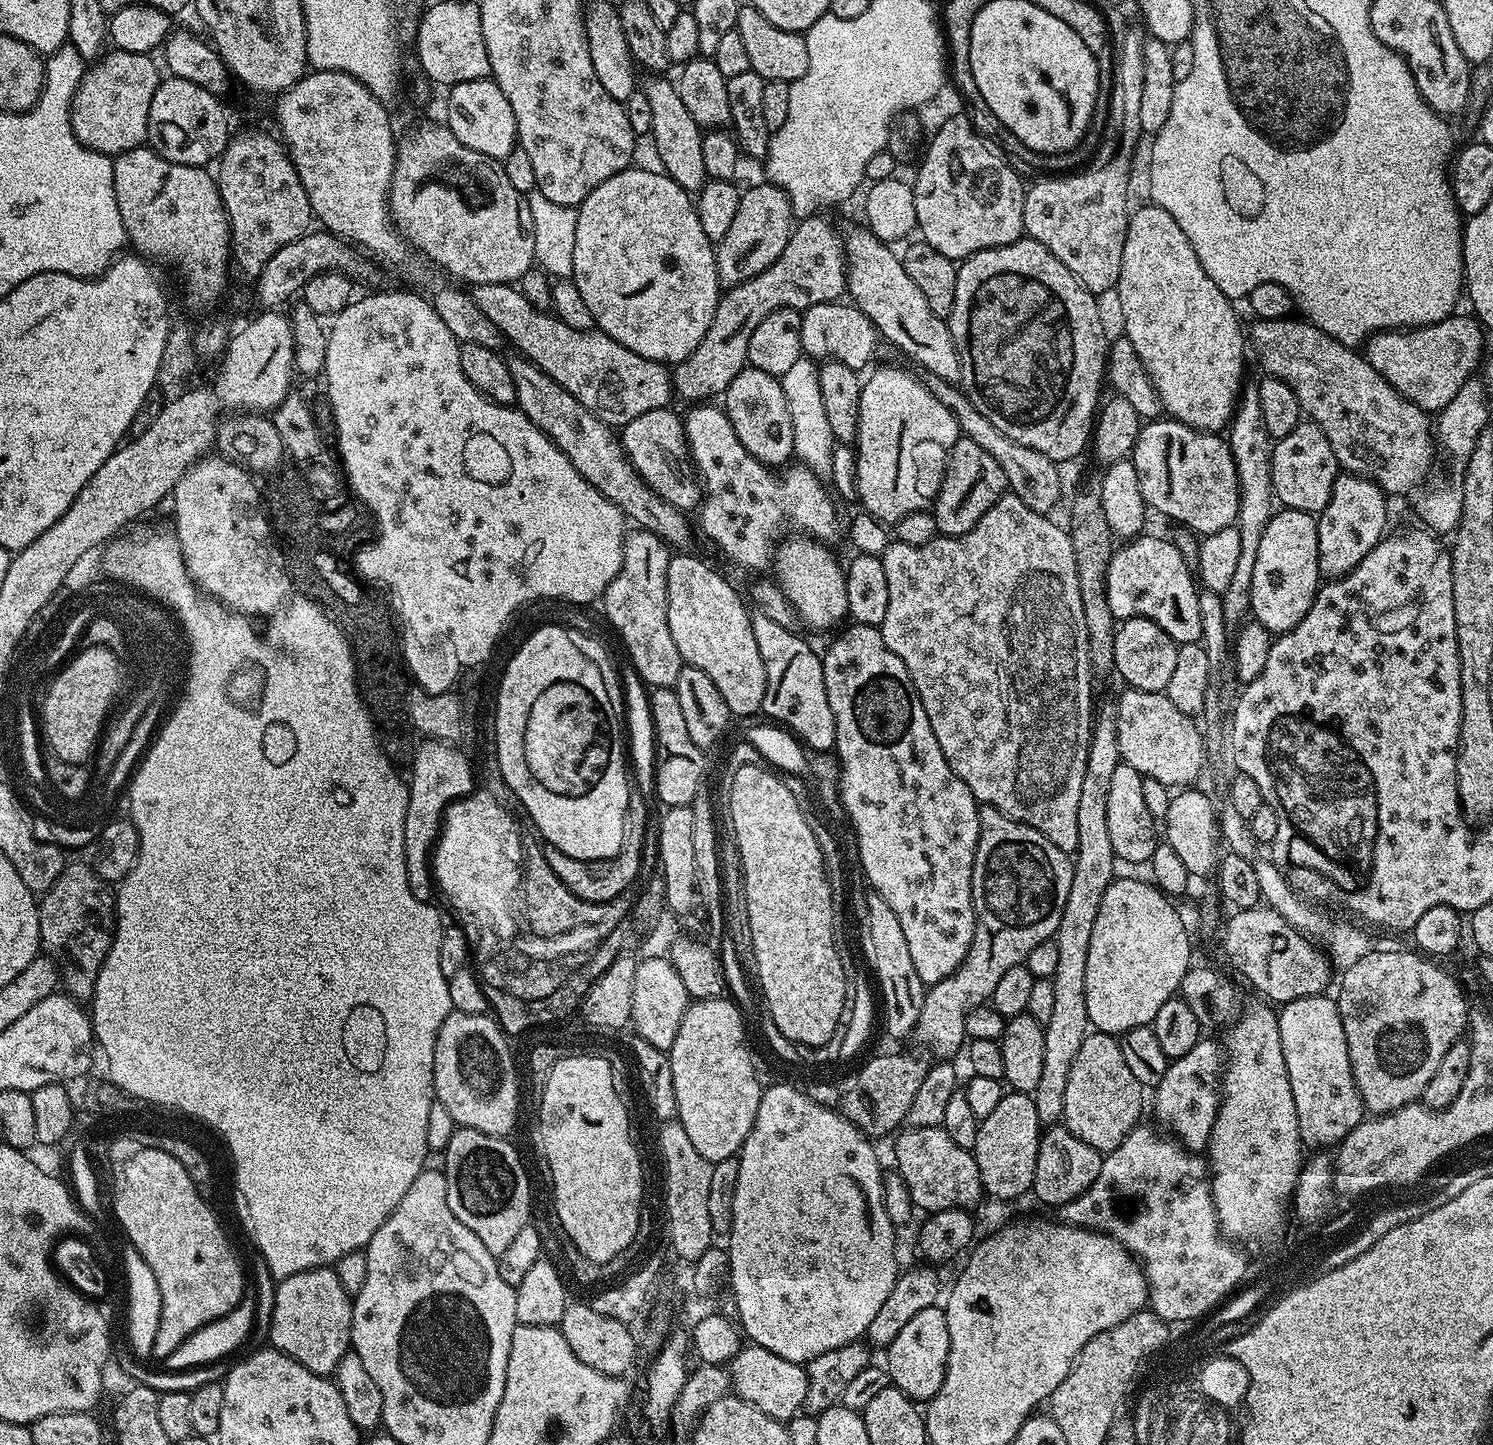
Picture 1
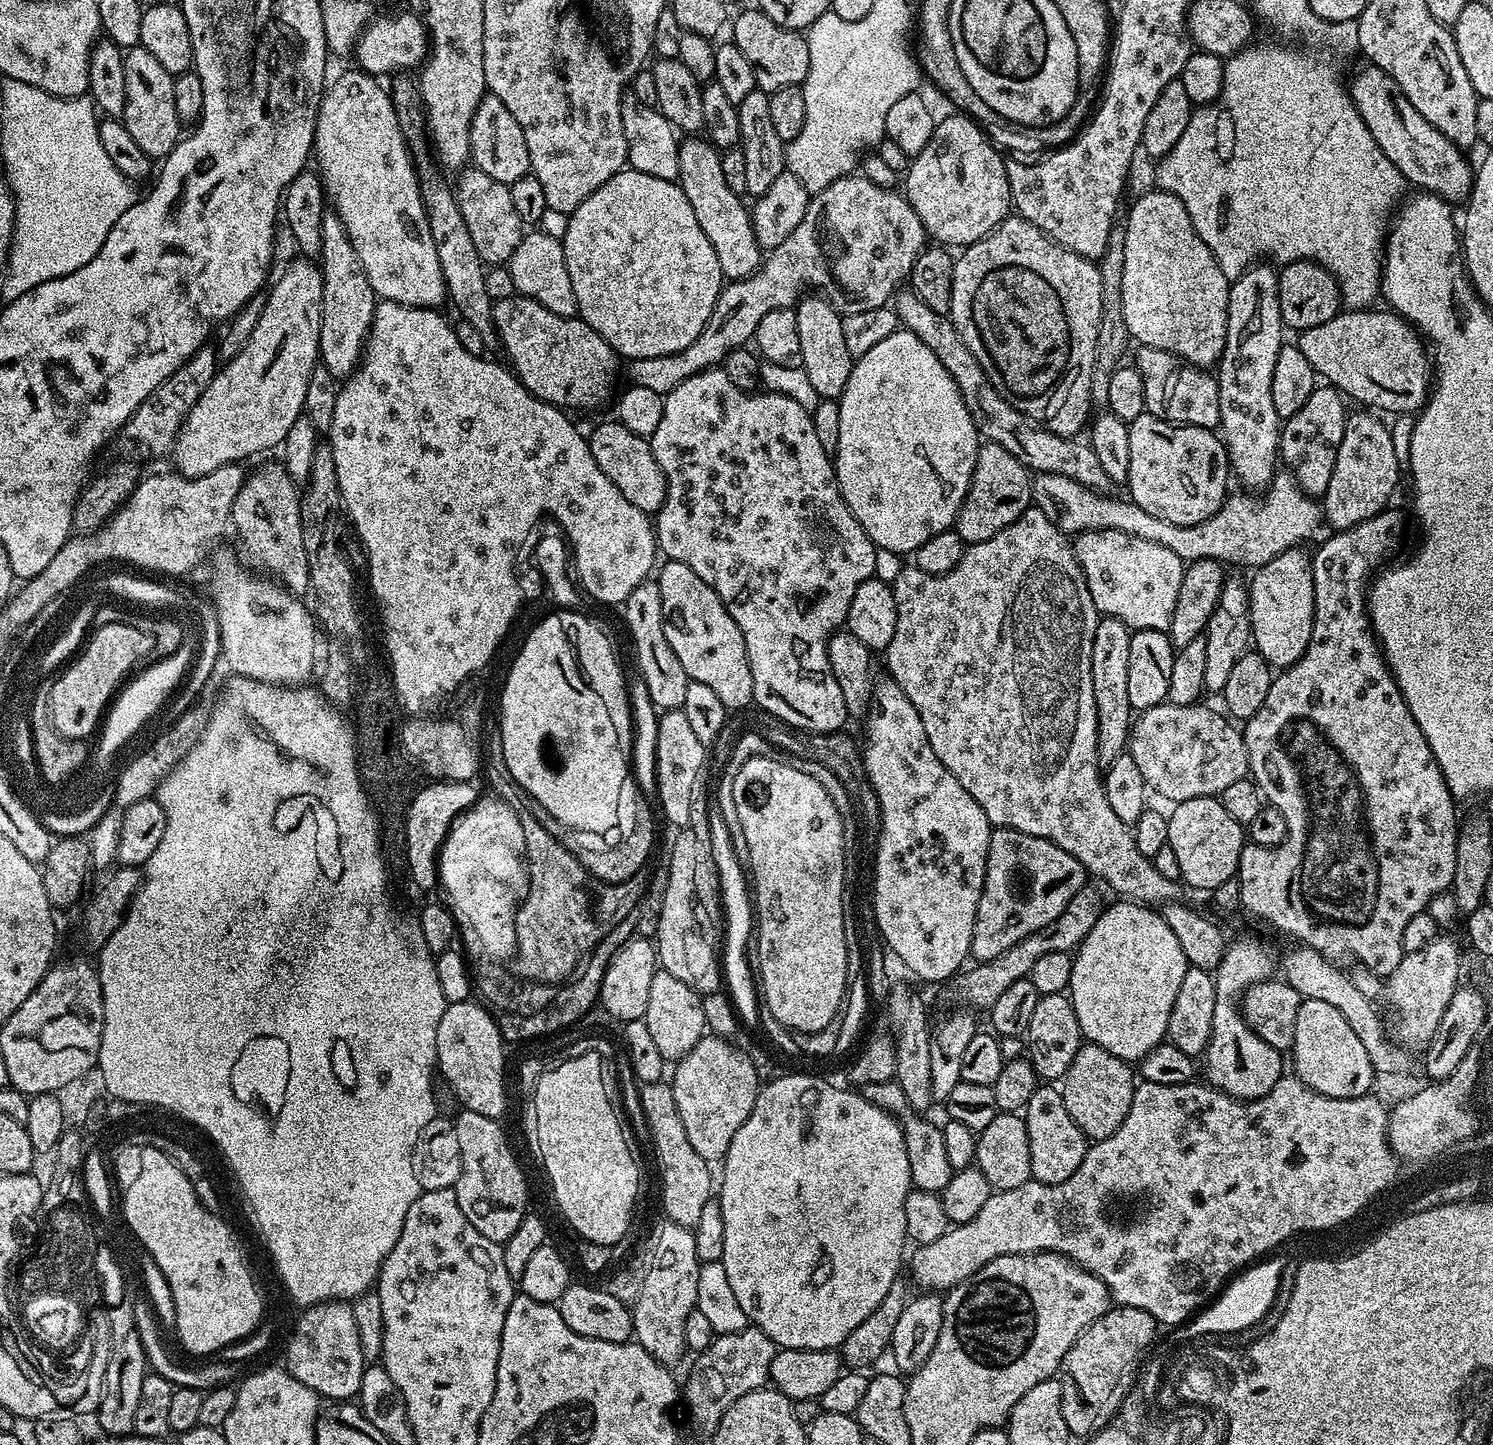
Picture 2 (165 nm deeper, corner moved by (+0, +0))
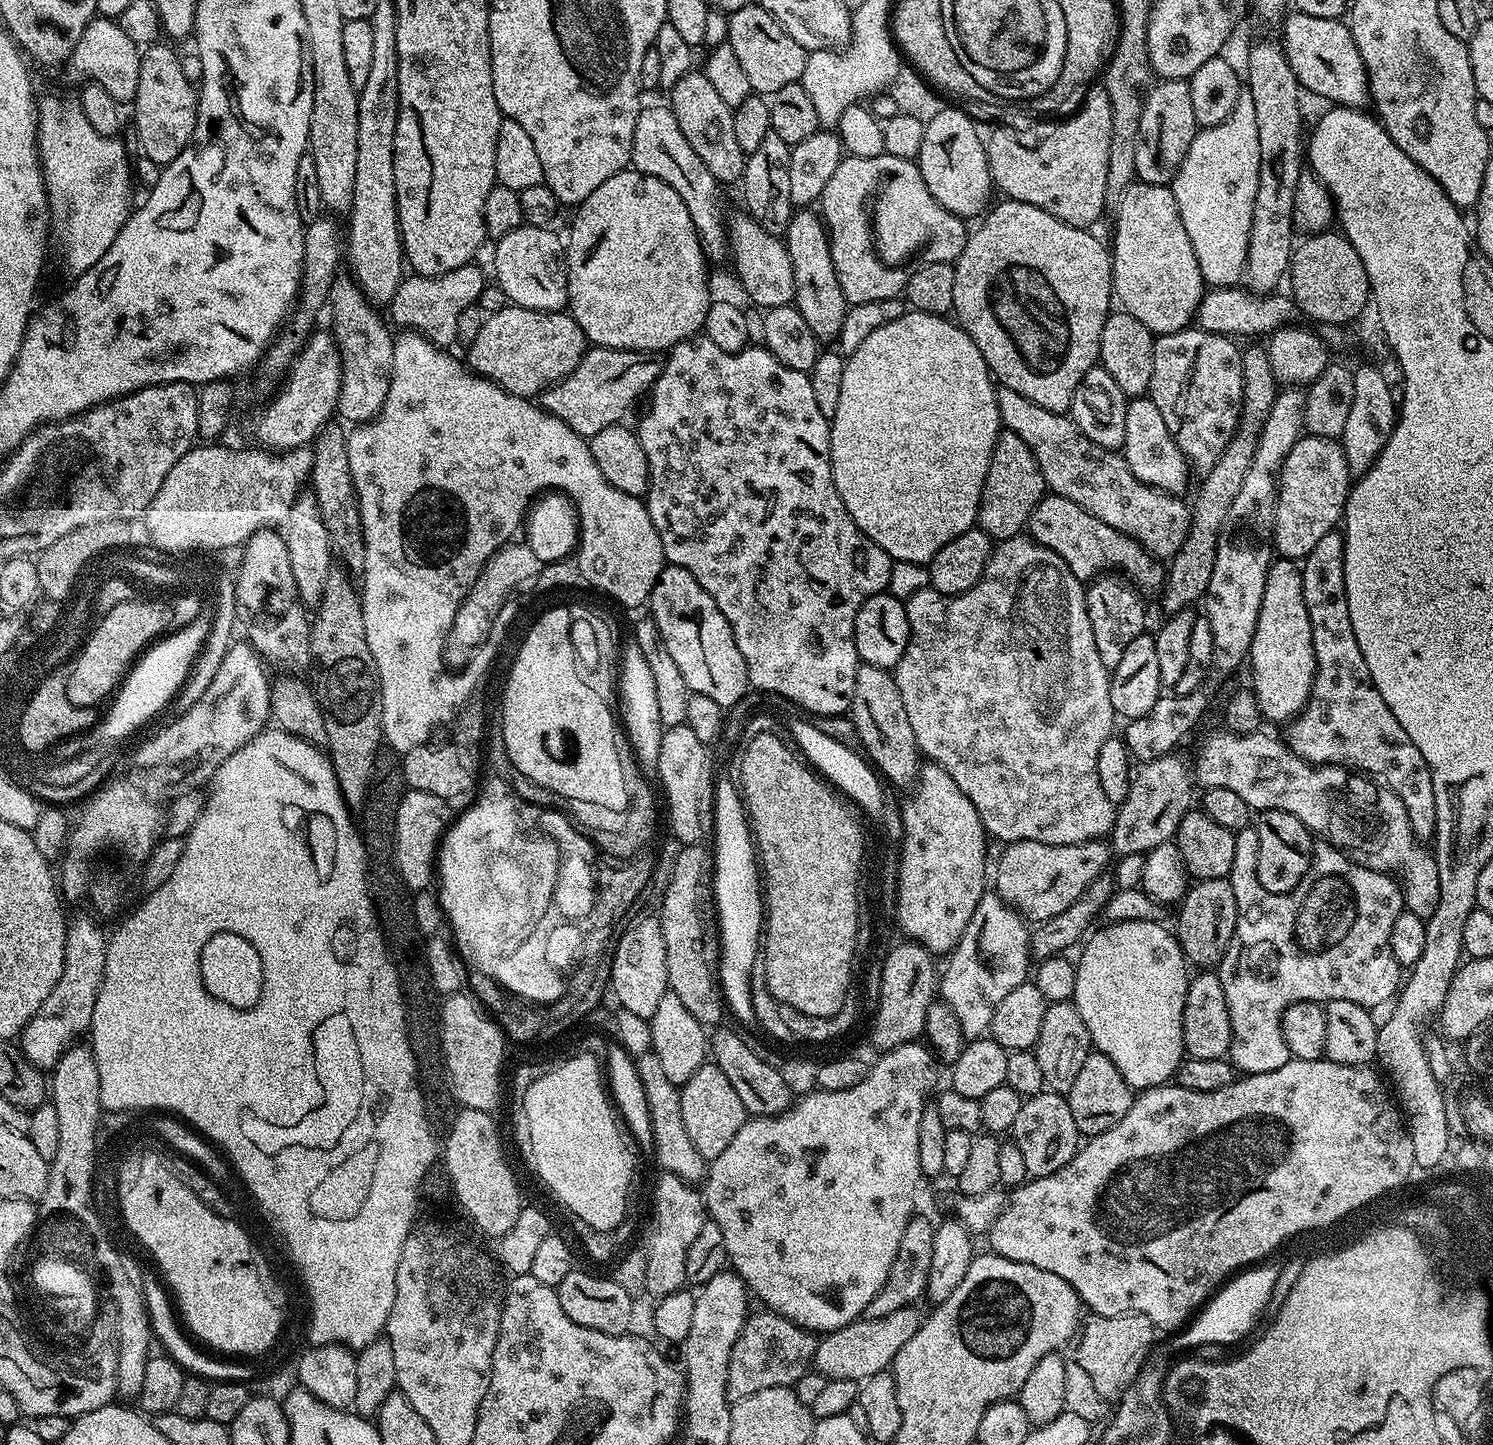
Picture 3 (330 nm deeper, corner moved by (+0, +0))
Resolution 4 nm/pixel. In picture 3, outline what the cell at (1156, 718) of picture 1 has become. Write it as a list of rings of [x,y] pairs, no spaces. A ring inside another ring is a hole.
[[[1219,730],[1213,736],[1208,736],[1200,744],[1200,749],[1196,752],[1196,762],[1194,760],[1194,777],[1195,783],[1201,789],[1217,788],[1218,786],[1226,786],[1226,790],[1234,790],[1234,794],[1239,794],[1253,810],[1263,810],[1273,808],[1274,810],[1286,810],[1290,814],[1297,816],[1309,830],[1315,834],[1321,841],[1332,844],[1342,852],[1346,852],[1348,857],[1356,864],[1366,866],[1375,872],[1387,872],[1389,874],[1398,874],[1402,881],[1402,891],[1404,893],[1404,906],[1407,911],[1427,917],[1434,914],[1434,906],[1440,897],[1438,890],[1438,866],[1436,865],[1436,857],[1431,851],[1428,852],[1423,848],[1423,843],[1418,842],[1418,837],[1414,834],[1414,830],[1410,826],[1410,818],[1406,814],[1406,806],[1398,798],[1398,794],[1394,794],[1390,789],[1384,787],[1383,784],[1375,779],[1369,778],[1367,775],[1361,774],[1353,769],[1344,768],[1341,764],[1312,764],[1308,760],[1303,760],[1298,754],[1294,754],[1288,749],[1287,743],[1283,739],[1275,740],[1272,736],[1267,736],[1264,730],[1259,732],[1251,732],[1245,736],[1239,736],[1227,730]]]

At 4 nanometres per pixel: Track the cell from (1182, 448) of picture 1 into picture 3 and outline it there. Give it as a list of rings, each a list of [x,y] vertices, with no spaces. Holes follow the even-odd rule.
[[[1132,398],[1128,401],[1126,438],[1122,455],[1130,466],[1134,478],[1138,478],[1150,486],[1160,488],[1164,492],[1180,494],[1188,484],[1188,472],[1190,473],[1188,460],[1174,442],[1162,414],[1158,414],[1158,406],[1154,406],[1154,402],[1150,398]]]

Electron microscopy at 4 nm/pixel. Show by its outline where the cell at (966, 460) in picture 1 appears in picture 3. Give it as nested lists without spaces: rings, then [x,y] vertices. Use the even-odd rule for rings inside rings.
[[[1002,430],[994,442],[994,450],[990,458],[990,470],[986,470],[986,482],[982,486],[980,499],[980,515],[978,526],[993,541],[1008,540],[1019,536],[1028,527],[1028,519],[1038,502],[1046,495],[1044,475],[1026,442],[1018,438],[1018,434]]]

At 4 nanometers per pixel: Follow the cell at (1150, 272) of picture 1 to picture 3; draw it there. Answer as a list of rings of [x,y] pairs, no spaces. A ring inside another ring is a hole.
[[[1135,182],[1129,186],[1122,194],[1121,204],[1115,208],[1114,217],[1116,217],[1116,233],[1110,239],[1110,255],[1112,257],[1112,290],[1115,299],[1120,300],[1119,307],[1125,312],[1134,314],[1142,326],[1146,326],[1156,336],[1165,336],[1182,331],[1183,328],[1189,327],[1196,319],[1196,311],[1202,302],[1206,285],[1202,278],[1202,270],[1198,270],[1198,258],[1194,258],[1194,246],[1190,246],[1190,237],[1186,234],[1186,226],[1182,226],[1182,214],[1178,210],[1178,202],[1174,202],[1174,194],[1171,187],[1167,184],[1146,184]]]

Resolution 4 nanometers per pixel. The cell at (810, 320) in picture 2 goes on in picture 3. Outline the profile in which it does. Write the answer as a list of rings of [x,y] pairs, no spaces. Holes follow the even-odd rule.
[[[811,207],[793,211],[782,239],[788,246],[790,266],[794,266],[794,303],[797,310],[802,318],[806,318],[806,323],[810,330],[814,330],[817,340],[835,341],[842,330],[842,318],[850,305],[842,294],[842,286],[834,270],[832,247],[828,244],[828,230],[821,213]]]

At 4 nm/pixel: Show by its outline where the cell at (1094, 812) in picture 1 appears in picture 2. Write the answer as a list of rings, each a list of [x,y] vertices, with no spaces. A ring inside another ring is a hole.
[[[1120,620],[1096,621],[1094,642],[1090,646],[1090,682],[1094,686],[1094,706],[1098,710],[1098,762],[1107,766],[1125,755],[1130,744],[1134,709],[1130,702],[1130,638],[1132,632]]]

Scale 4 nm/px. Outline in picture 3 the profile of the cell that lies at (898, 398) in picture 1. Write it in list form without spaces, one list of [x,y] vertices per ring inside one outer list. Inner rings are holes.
[[[915,310],[905,311],[902,318],[894,318],[894,322],[886,322],[886,326],[874,330],[874,334],[870,334],[870,338],[866,338],[866,342],[862,342],[862,346],[858,346],[858,350],[854,350],[845,359],[838,410],[830,418],[830,454],[834,486],[850,518],[854,518],[862,534],[873,540],[893,561],[918,562],[927,566],[931,564],[934,554],[938,554],[938,550],[946,546],[946,542],[958,538],[958,534],[970,530],[977,523],[986,470],[990,470],[994,442],[1002,431],[1000,411],[996,405],[997,391],[994,377],[988,371],[986,358],[982,358],[982,350],[978,350],[978,346],[974,346],[974,338],[970,338],[970,334],[966,334],[966,330],[948,316],[935,316]]]

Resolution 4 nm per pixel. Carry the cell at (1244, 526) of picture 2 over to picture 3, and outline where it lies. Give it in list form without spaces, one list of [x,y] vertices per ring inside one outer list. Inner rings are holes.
[[[1301,435],[1300,441],[1290,450],[1290,454],[1286,454],[1280,467],[1276,489],[1276,517],[1271,538],[1275,551],[1283,559],[1303,561],[1310,550],[1314,550],[1316,543],[1341,523],[1349,491],[1350,473],[1343,443],[1330,436]]]

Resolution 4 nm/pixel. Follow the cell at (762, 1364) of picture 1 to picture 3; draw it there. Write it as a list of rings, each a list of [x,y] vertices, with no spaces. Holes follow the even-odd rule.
[[[915,1307],[903,1308],[894,1310],[894,1314],[886,1314],[886,1318],[861,1318],[827,1333],[816,1345],[816,1353],[812,1359],[815,1371],[830,1380],[846,1378],[857,1382],[866,1381],[880,1371],[889,1371],[898,1350],[902,1350],[902,1346],[910,1342],[910,1338],[914,1338],[914,1334],[920,1329],[922,1316],[916,1311]]]

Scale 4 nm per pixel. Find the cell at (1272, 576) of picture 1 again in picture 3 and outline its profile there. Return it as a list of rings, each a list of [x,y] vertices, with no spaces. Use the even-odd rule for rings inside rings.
[[[1276,558],[1268,566],[1258,626],[1252,639],[1251,664],[1250,688],[1260,703],[1261,717],[1283,725],[1298,716],[1310,696],[1316,659],[1310,614],[1306,614],[1306,598],[1302,598],[1302,568],[1297,561]]]

